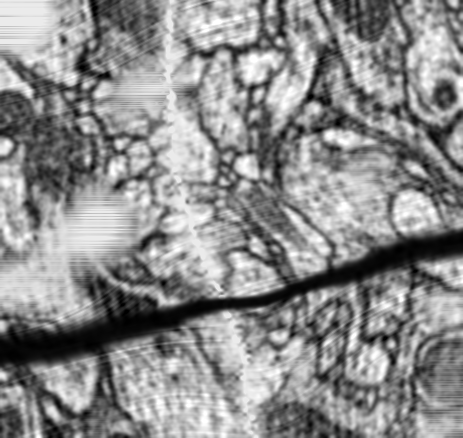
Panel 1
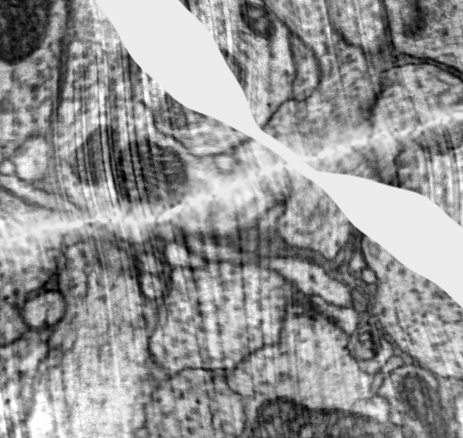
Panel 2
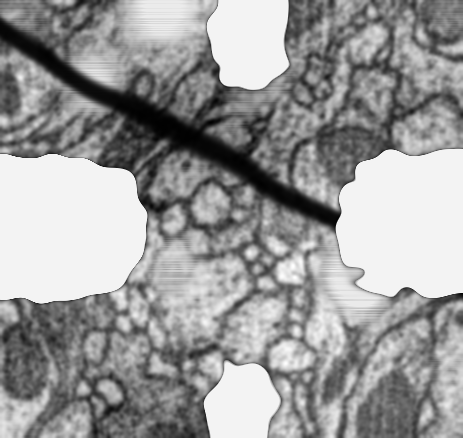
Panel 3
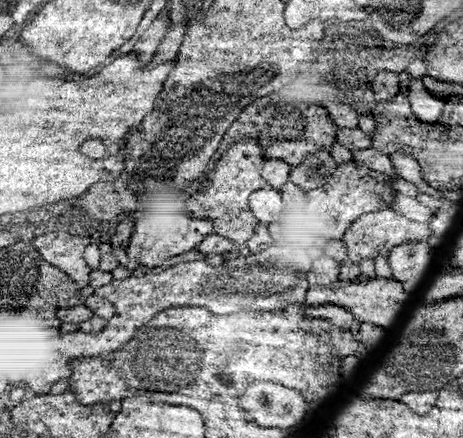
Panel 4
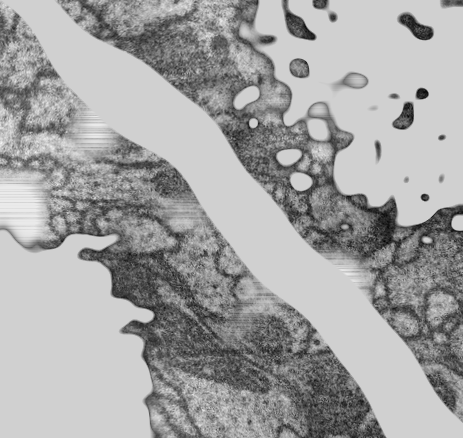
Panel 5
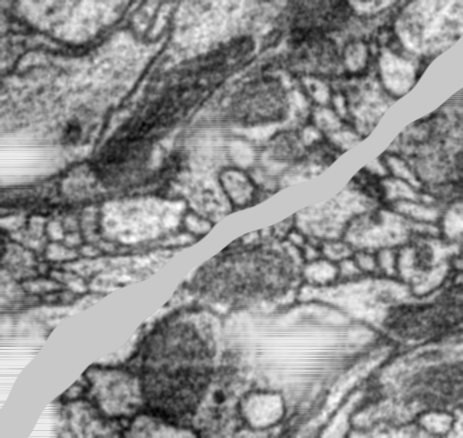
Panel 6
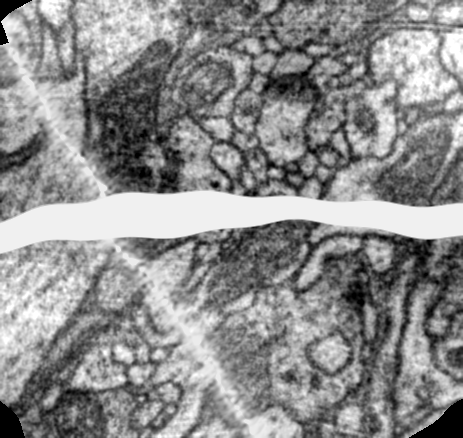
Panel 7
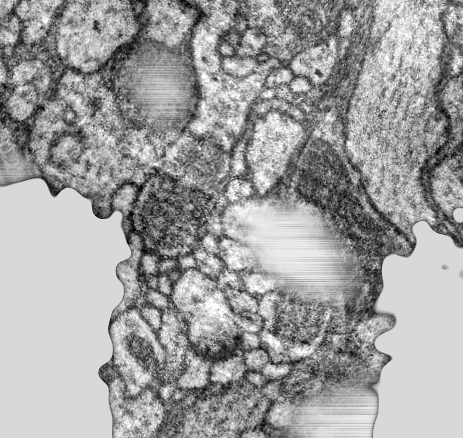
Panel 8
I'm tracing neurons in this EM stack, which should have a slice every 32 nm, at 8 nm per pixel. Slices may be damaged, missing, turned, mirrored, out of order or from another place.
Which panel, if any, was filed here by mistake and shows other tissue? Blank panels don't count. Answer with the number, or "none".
2

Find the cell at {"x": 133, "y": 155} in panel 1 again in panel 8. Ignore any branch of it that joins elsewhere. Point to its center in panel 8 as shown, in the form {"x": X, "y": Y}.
{"x": 255, "y": 359}

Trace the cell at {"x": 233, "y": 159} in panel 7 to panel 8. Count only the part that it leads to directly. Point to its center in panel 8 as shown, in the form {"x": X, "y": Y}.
{"x": 234, "y": 257}

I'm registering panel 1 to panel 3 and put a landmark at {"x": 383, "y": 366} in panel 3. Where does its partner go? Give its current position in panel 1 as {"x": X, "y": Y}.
{"x": 358, "y": 46}

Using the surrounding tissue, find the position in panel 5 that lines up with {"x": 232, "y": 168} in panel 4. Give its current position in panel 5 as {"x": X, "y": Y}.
{"x": 207, "y": 296}

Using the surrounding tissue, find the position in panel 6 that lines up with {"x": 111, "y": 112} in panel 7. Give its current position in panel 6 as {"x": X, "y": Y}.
{"x": 162, "y": 87}

